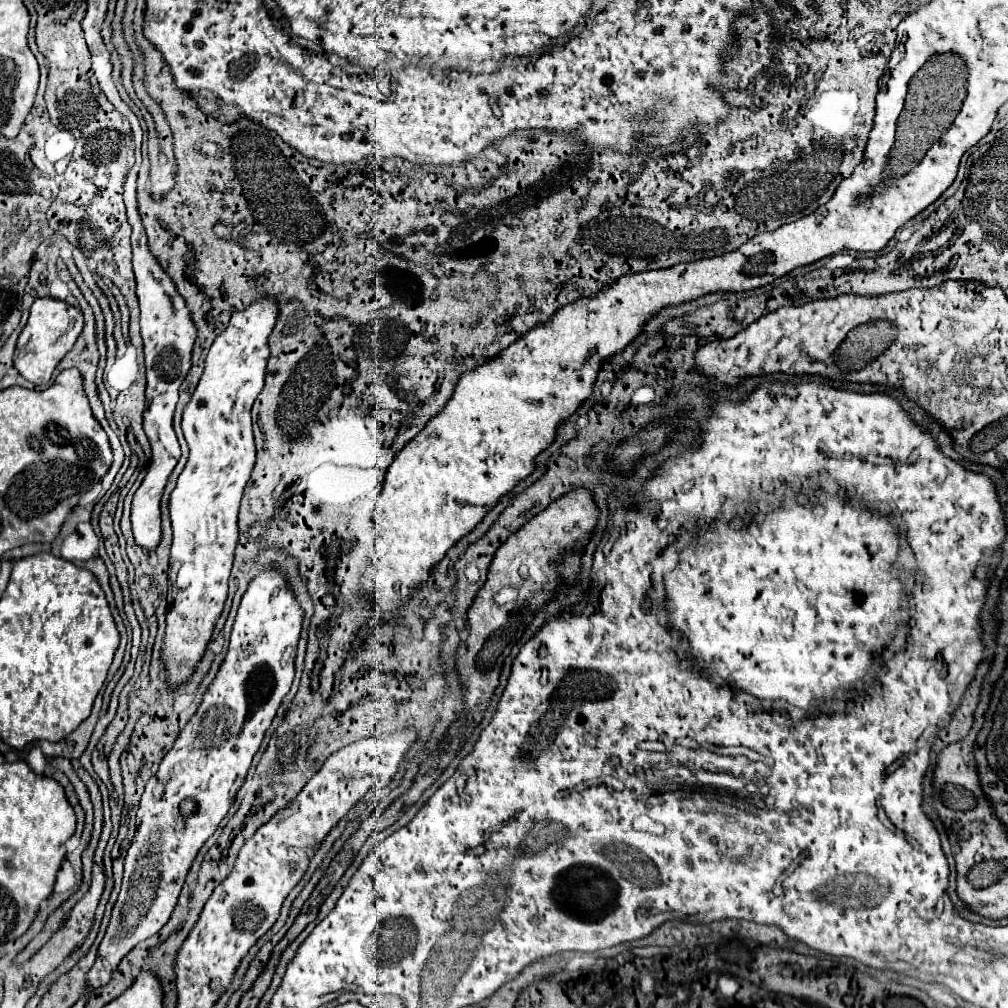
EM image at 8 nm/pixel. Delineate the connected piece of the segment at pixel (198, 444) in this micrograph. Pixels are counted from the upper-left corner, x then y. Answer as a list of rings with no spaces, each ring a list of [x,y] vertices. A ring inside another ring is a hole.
[[[261,297],[231,315],[225,331],[213,341],[201,381],[183,411],[181,427],[189,445],[189,459],[169,501],[173,547],[163,661],[171,687],[179,687],[189,679],[195,663],[207,649],[215,621],[227,599],[227,579],[239,537],[239,501],[255,465],[249,411],[265,383],[265,369],[271,355],[269,335],[277,323],[277,315],[279,305],[275,297]]]

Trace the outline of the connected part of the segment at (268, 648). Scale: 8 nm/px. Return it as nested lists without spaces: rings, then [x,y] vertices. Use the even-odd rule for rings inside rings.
[[[269,565],[251,579],[233,623],[227,655],[213,683],[207,687],[197,713],[179,733],[173,749],[163,757],[159,771],[147,781],[145,793],[137,809],[137,833],[131,843],[131,849],[125,855],[125,877],[123,877],[121,893],[113,907],[107,933],[99,945],[99,957],[91,967],[91,971],[87,973],[89,979],[87,985],[91,989],[99,989],[107,985],[111,973],[117,969],[121,959],[139,941],[145,941],[147,937],[155,935],[169,921],[195,855],[199,853],[203,843],[215,833],[221,819],[231,809],[235,795],[247,777],[251,761],[259,751],[265,731],[269,729],[283,697],[291,689],[293,675],[295,675],[295,655],[297,655],[297,645],[303,629],[305,611],[301,609],[291,587],[287,587],[285,577],[287,575],[283,569]],[[183,799],[193,799],[197,803],[195,811],[189,817],[181,815],[179,811],[179,803]]]

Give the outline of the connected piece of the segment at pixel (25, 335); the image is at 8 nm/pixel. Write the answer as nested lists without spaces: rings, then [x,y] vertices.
[[[51,297],[35,299],[35,303],[31,305],[29,321],[27,321],[25,329],[21,331],[19,341],[17,341],[17,349],[15,349],[15,357],[13,357],[15,369],[27,381],[31,381],[35,385],[47,385],[55,367],[59,365],[59,361],[75,345],[83,325],[85,325],[83,313],[77,311],[73,305],[59,301],[59,299],[51,299]]]

